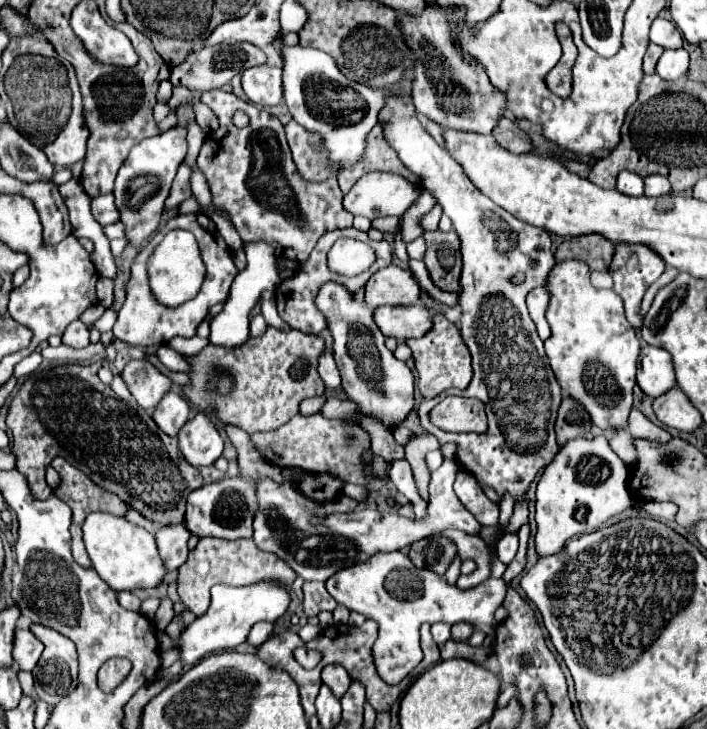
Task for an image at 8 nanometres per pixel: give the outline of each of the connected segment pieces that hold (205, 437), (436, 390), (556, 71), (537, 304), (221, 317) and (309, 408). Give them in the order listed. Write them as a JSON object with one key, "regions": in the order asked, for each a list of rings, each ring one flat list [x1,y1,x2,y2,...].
{"regions":[[[197,413,181,427,179,447,193,467,205,467,221,457,223,439,213,421,205,413]],[[435,315,433,323,435,325,433,325,431,333,427,333,425,337,405,341,409,345,409,349,413,351,415,369,419,373,419,391,427,399,439,395,441,391,445,391,449,387,465,389,473,375,471,373,471,353,469,353,465,341,461,339,459,329,451,321,447,321,443,315]],[[569,29,557,31,557,37,559,37,559,43,563,47,563,57,549,71,549,75,547,75,547,87,553,93,557,93,559,97,569,97,569,93,571,93,571,67,573,67,573,63,577,59,577,47,573,43,573,37,571,37]],[[533,289,527,297,529,301,529,313,537,325,537,331,539,331,539,337,545,341,549,335,551,335,551,329,549,329,549,323,545,319,545,311,549,307,549,291,547,289]],[[245,243,245,253,247,253,247,269,237,273,233,285,231,285,231,295,223,307,221,313,211,317,211,337,209,341,213,345,225,345,225,347,237,347,243,345,249,337,249,313,255,307,255,303,261,297,263,289,275,289,279,285,279,275,275,271,275,253,269,245,265,243]],[[325,395,313,398,307,398,300,403,299,412,303,416,309,416,319,412,320,408,325,403]]]}

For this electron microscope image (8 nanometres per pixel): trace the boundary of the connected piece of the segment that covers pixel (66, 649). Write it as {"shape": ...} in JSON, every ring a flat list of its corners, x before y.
{"shape":[[33,623,29,629,45,645,41,659,33,669,35,691,47,705,53,707,77,685,75,645,69,637,61,635,51,627]]}

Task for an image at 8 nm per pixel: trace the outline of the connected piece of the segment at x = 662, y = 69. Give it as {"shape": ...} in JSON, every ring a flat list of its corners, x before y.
{"shape":[[685,49,663,51,663,55,659,57,659,63,657,63,657,73,665,81,683,77,687,73,687,69,689,69,689,53]]}

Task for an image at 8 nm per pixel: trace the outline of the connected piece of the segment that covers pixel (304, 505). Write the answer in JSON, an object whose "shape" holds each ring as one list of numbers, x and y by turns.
{"shape":[[445,459,437,471,431,471,429,483,429,507,423,519,407,519,395,515,395,511,377,511,369,507,359,507,357,511,345,515,329,515,327,519,311,517,311,511,321,503,305,501,293,489,293,485,283,483,277,485,271,479,257,481,257,497,259,497,259,513,253,521,253,541,261,551,269,551,279,555,299,577,305,581,327,581,333,573,351,567,355,563,363,563,377,553,401,551,403,547,441,533,445,529,461,529,465,533,477,535,481,525,477,519,463,507,463,503,453,493,457,465,453,459]]}

